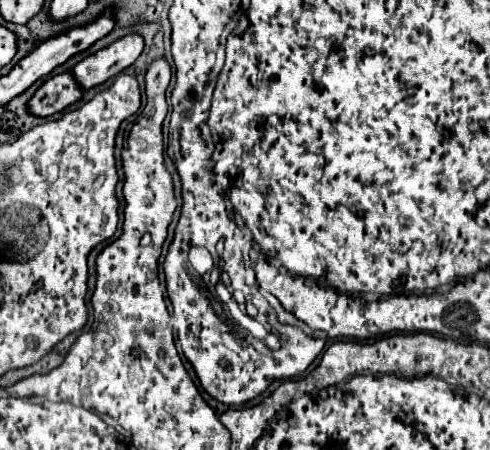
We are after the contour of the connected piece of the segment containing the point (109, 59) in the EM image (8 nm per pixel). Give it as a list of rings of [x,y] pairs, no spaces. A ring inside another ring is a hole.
[[[126,35],[114,41],[110,47],[104,47],[98,53],[82,59],[78,65],[74,65],[72,75],[80,89],[92,89],[130,67],[138,59],[142,49],[144,41],[140,35]]]

